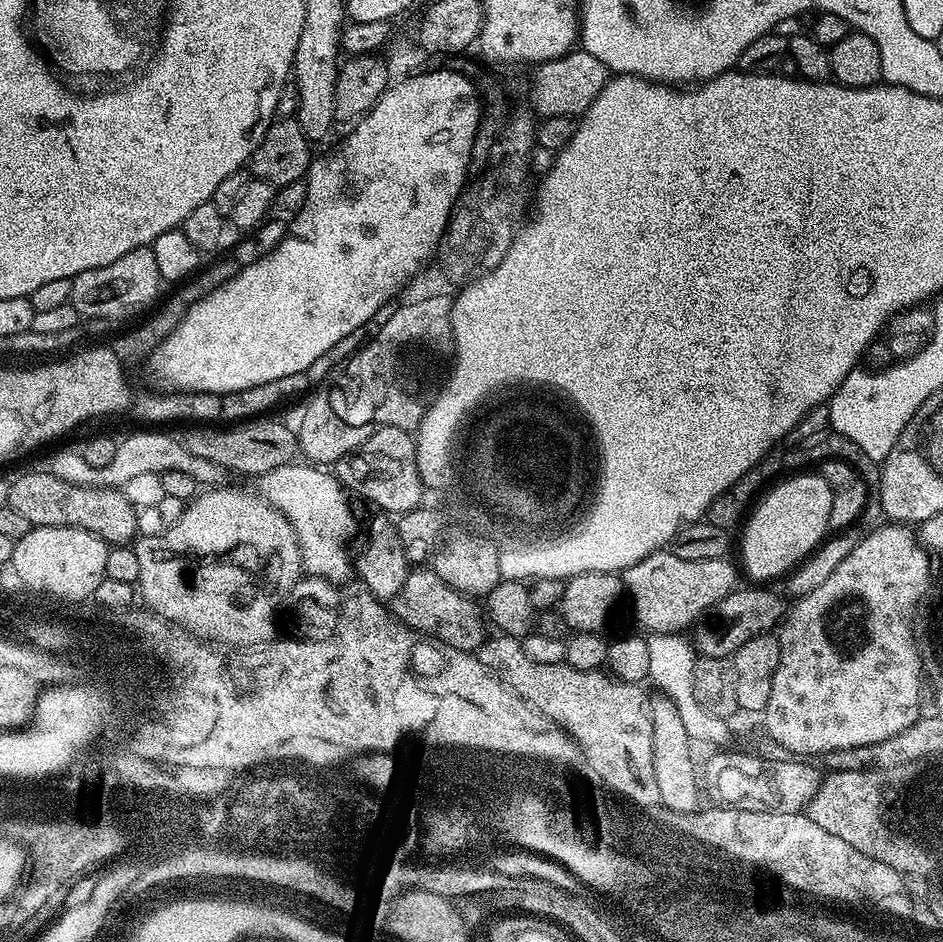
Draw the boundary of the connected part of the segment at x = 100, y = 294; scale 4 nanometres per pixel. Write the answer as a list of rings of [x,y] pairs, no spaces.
[[[151,247],[130,250],[130,254],[122,254],[122,258],[118,258],[118,262],[110,262],[110,266],[82,270],[82,274],[73,276],[71,282],[70,302],[85,321],[132,320],[135,316],[143,317],[161,299],[162,281]]]

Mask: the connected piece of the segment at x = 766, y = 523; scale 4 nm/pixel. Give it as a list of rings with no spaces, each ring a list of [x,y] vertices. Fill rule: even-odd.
[[[808,474],[793,475],[796,476],[793,480],[784,480],[777,488],[769,487],[759,497],[760,505],[753,510],[748,525],[747,520],[743,525],[740,556],[745,570],[756,579],[753,581],[768,582],[764,580],[772,580],[783,572],[791,573],[829,535],[830,486],[819,474],[804,475]]]

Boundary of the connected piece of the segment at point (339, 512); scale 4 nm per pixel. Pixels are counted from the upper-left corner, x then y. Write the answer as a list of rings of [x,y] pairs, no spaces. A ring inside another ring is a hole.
[[[293,462],[286,466],[278,466],[278,470],[270,470],[264,476],[259,477],[259,491],[269,504],[279,509],[281,513],[291,523],[296,531],[296,537],[300,542],[300,558],[302,568],[307,575],[323,576],[338,582],[350,576],[350,556],[344,549],[344,543],[348,540],[348,535],[356,528],[356,520],[352,517],[352,508],[348,505],[349,493],[343,484],[336,479],[331,471],[320,466],[313,466],[308,462]]]

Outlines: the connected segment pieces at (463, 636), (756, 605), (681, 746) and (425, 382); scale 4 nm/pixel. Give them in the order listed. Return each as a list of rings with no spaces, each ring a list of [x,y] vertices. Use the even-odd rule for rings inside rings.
[[[416,566],[411,569],[402,582],[402,590],[398,590],[396,597],[390,602],[392,612],[409,628],[425,637],[431,638],[438,645],[444,645],[454,650],[475,653],[476,649],[484,645],[486,631],[486,612],[480,608],[475,599],[454,590],[431,566]]]
[[[742,586],[733,589],[717,604],[714,610],[714,617],[716,616],[717,620],[713,622],[712,628],[697,627],[691,633],[690,640],[700,656],[720,660],[731,657],[732,653],[738,650],[738,646],[742,646],[742,642],[773,631],[783,621],[788,612],[788,602],[785,602],[778,593],[764,589],[767,587],[752,587],[756,588]]]
[[[667,698],[659,699],[653,699],[649,709],[654,730],[654,778],[658,778],[661,801],[669,812],[693,813],[702,804],[702,788],[696,785],[696,764],[692,761],[694,744],[686,734],[678,708]]]
[[[437,298],[418,302],[416,308],[404,308],[380,332],[380,340],[372,348],[359,350],[347,361],[349,374],[366,389],[365,398],[374,402],[372,416],[377,425],[415,433],[423,422],[428,407],[436,400],[435,390],[428,387],[449,371],[456,354],[453,303],[450,298]]]

